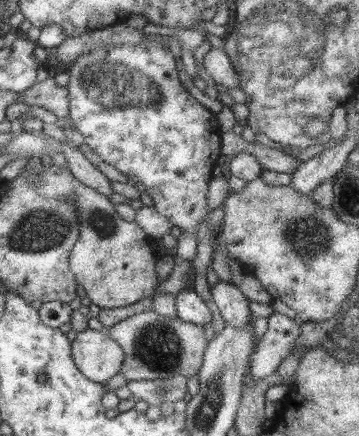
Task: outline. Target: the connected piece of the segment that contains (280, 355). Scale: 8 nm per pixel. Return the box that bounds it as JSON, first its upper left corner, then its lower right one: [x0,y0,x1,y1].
[247,312,299,380]

